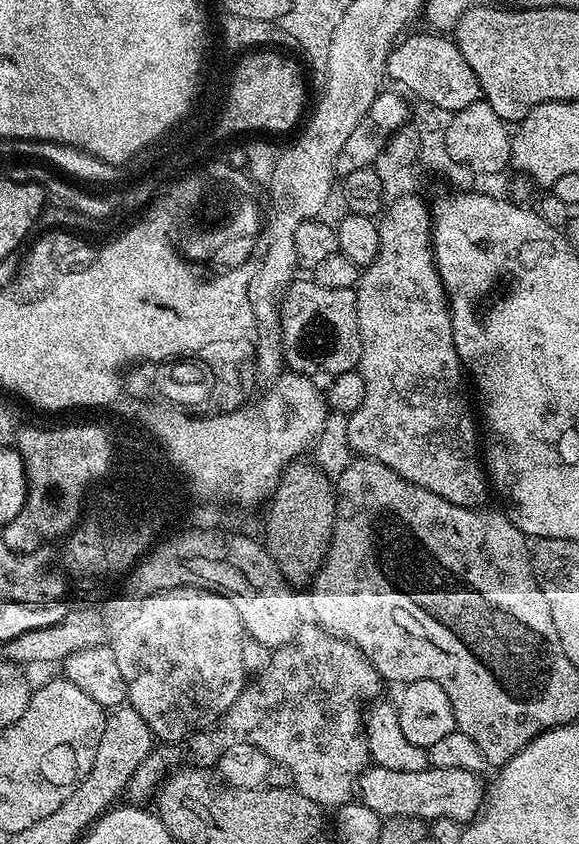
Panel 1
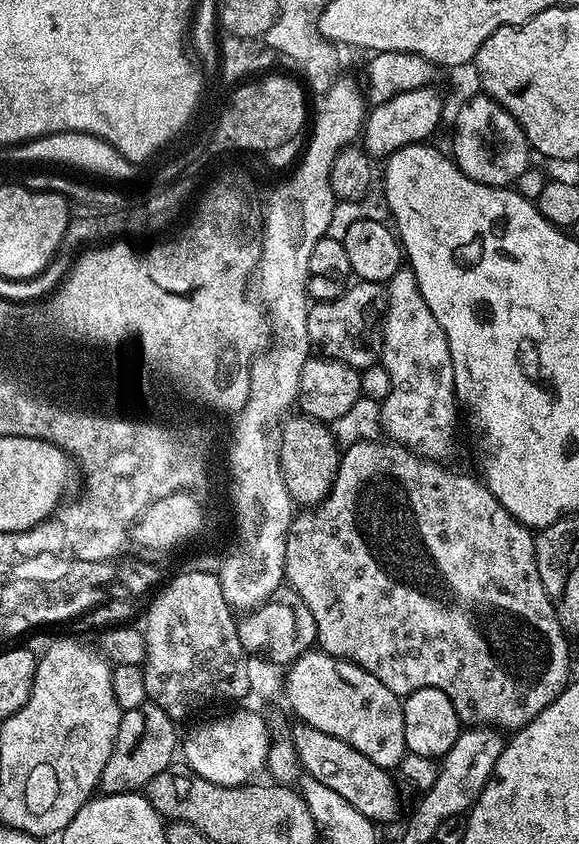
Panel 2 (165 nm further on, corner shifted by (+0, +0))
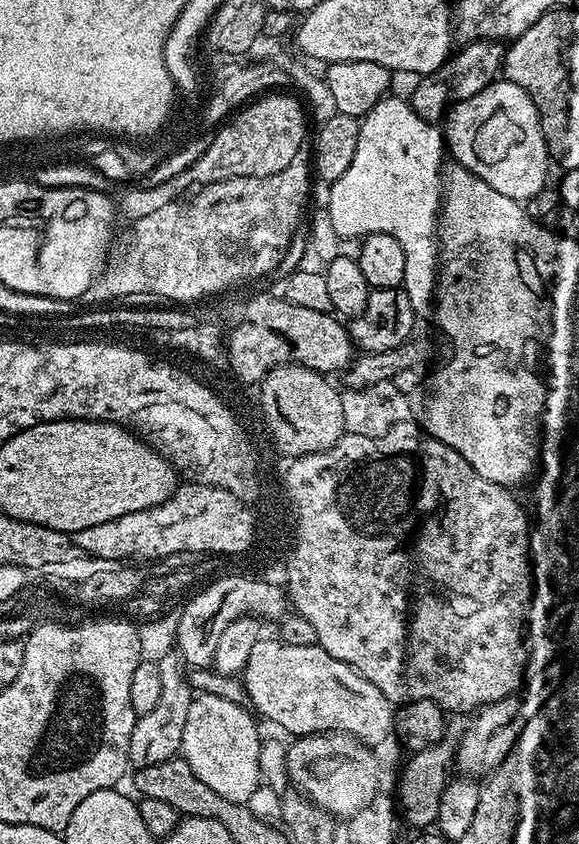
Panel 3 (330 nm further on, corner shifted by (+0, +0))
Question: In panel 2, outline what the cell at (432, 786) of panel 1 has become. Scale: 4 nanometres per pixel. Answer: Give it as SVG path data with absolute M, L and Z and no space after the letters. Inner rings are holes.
M293 721L291 726L292 740L303 771L329 786L336 794L341 794L360 814L366 814L374 822L386 820L394 813L398 800L396 790L389 776L389 771L370 762L361 751L350 746L342 739L334 738L317 727L310 726L304 721Z

